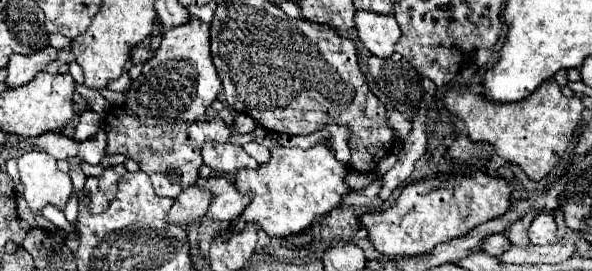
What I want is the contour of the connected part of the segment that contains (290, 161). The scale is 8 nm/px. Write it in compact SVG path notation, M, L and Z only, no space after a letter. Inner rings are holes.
M317 142L309 150L301 148L271 148L271 160L255 170L239 170L235 186L241 192L251 192L251 202L233 222L231 232L241 232L247 222L257 224L269 236L285 238L307 230L315 220L329 214L341 204L341 198L351 190L347 186L349 168L339 162L325 142Z

